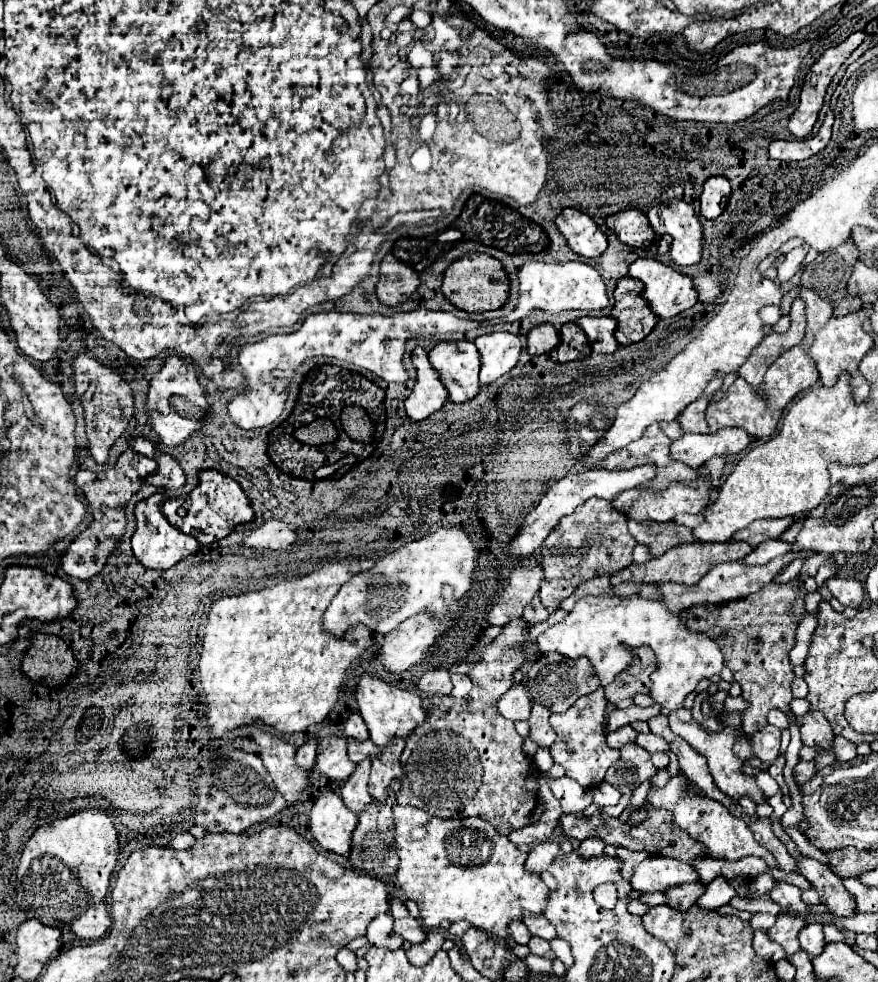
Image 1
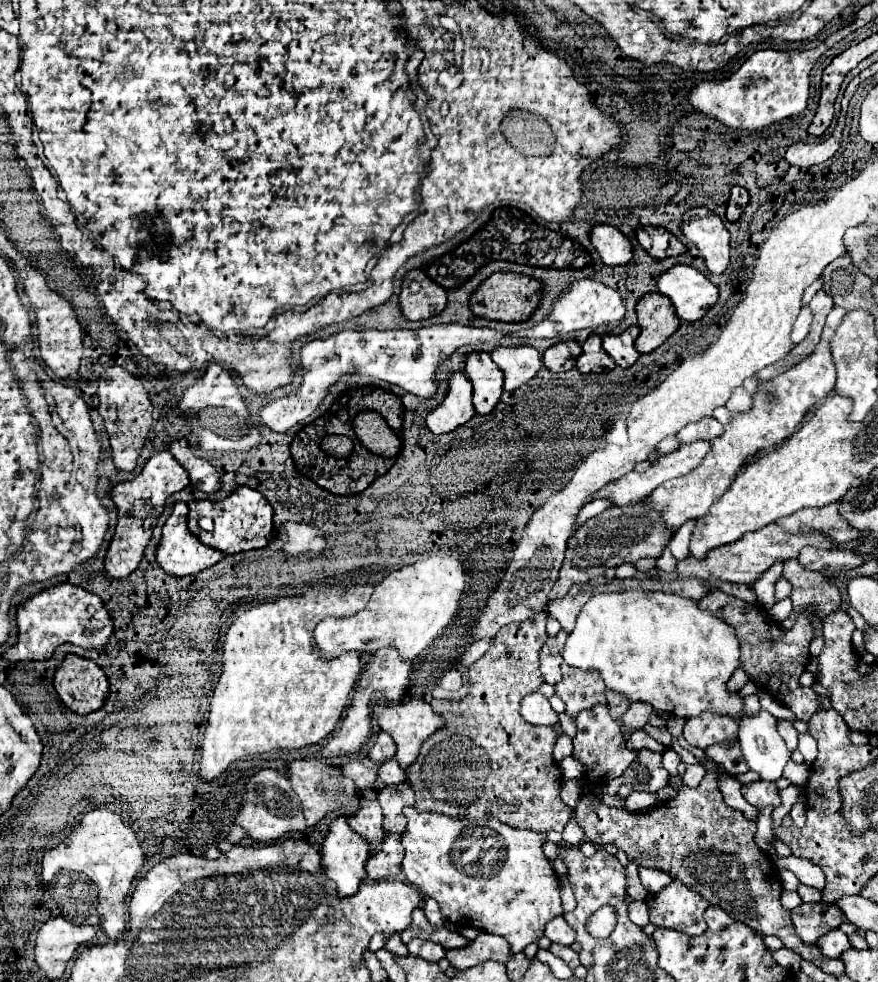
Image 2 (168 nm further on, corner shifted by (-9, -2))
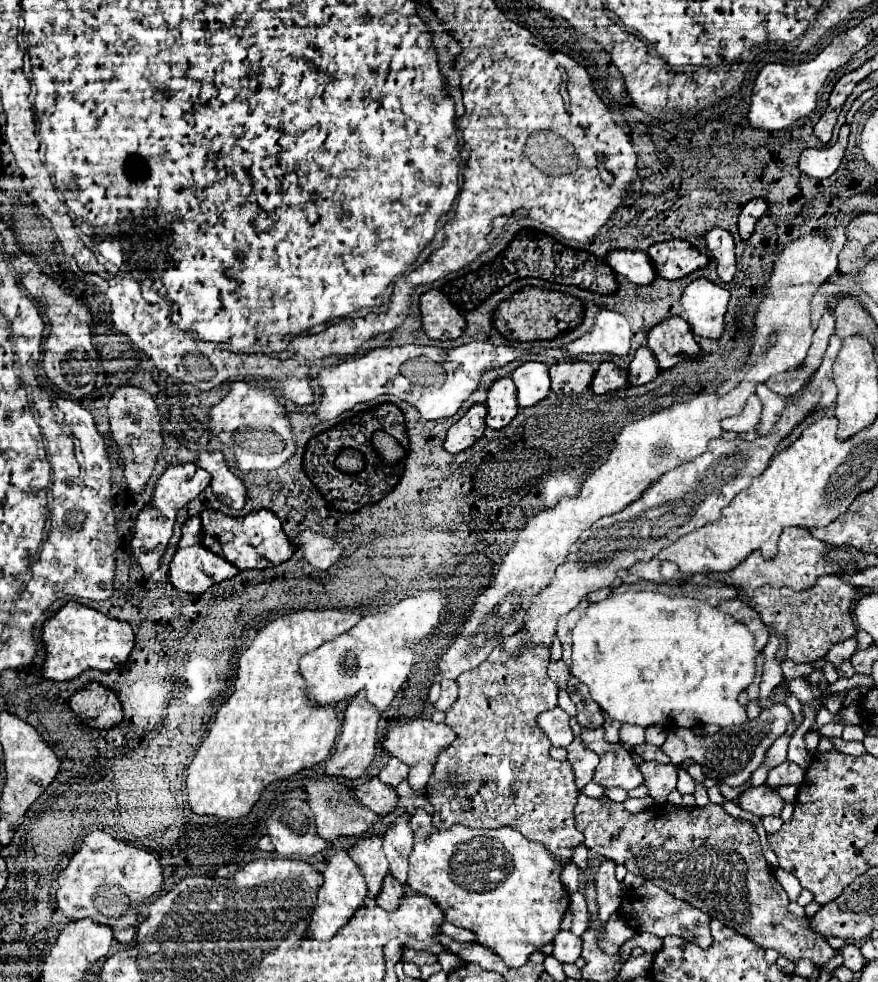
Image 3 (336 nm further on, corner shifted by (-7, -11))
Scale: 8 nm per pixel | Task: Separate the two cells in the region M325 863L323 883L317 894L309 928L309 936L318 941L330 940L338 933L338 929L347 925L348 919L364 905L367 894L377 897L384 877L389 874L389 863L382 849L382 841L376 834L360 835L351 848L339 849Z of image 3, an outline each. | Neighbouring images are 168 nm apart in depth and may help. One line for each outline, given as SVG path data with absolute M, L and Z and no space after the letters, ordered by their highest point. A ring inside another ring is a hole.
M360 835L347 851L355 864L360 866L369 896L377 897L382 889L384 877L389 874L389 863L383 852L380 836Z
M339 849L326 860L326 870L324 870L323 883L321 884L313 915L311 916L309 936L318 941L327 941L347 925L347 921L358 908L364 905L364 898L368 893L366 881L360 870L360 866L355 864L350 858L347 849Z

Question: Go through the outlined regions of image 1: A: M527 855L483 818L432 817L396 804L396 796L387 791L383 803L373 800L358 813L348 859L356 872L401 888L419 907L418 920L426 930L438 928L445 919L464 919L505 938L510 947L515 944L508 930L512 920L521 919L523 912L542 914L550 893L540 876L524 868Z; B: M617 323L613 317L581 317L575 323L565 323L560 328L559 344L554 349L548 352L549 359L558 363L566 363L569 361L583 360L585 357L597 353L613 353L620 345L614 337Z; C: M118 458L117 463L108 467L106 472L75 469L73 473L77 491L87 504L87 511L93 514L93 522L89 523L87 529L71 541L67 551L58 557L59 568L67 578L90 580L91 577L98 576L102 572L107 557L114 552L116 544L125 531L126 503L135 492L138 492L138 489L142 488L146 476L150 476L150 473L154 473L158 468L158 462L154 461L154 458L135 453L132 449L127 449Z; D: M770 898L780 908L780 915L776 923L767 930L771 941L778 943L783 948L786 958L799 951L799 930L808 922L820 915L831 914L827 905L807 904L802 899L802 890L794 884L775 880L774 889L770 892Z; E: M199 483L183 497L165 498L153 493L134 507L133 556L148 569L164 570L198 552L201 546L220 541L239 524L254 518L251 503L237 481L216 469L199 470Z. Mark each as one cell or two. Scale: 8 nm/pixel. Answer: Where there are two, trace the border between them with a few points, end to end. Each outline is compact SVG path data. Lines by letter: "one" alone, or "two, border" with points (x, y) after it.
A: two, border (396, 804), (391, 809), (394, 823), (393, 839), (397, 850), (395, 882)
B: two, border (574, 323), (584, 333), (591, 352)
C: one
D: two, border (780, 913), (801, 916), (808, 921)
E: two, border (166, 499), (160, 506), (164, 516), (182, 532), (190, 534), (201, 545)

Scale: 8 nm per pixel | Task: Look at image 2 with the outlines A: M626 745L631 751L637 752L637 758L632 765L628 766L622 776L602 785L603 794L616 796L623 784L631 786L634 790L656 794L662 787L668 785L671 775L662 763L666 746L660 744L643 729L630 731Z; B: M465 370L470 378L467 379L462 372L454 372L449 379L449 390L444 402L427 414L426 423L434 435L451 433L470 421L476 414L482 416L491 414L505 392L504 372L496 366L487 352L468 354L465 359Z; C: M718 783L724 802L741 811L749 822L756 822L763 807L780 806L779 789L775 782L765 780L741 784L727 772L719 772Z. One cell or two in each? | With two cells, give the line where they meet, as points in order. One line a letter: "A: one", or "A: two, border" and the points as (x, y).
A: two, border (636, 751), (641, 748), (647, 748), (662, 754)
B: two, border (469, 379), (472, 385), (472, 405), (477, 413)
C: two, border (742, 784), (741, 794), (758, 810)

